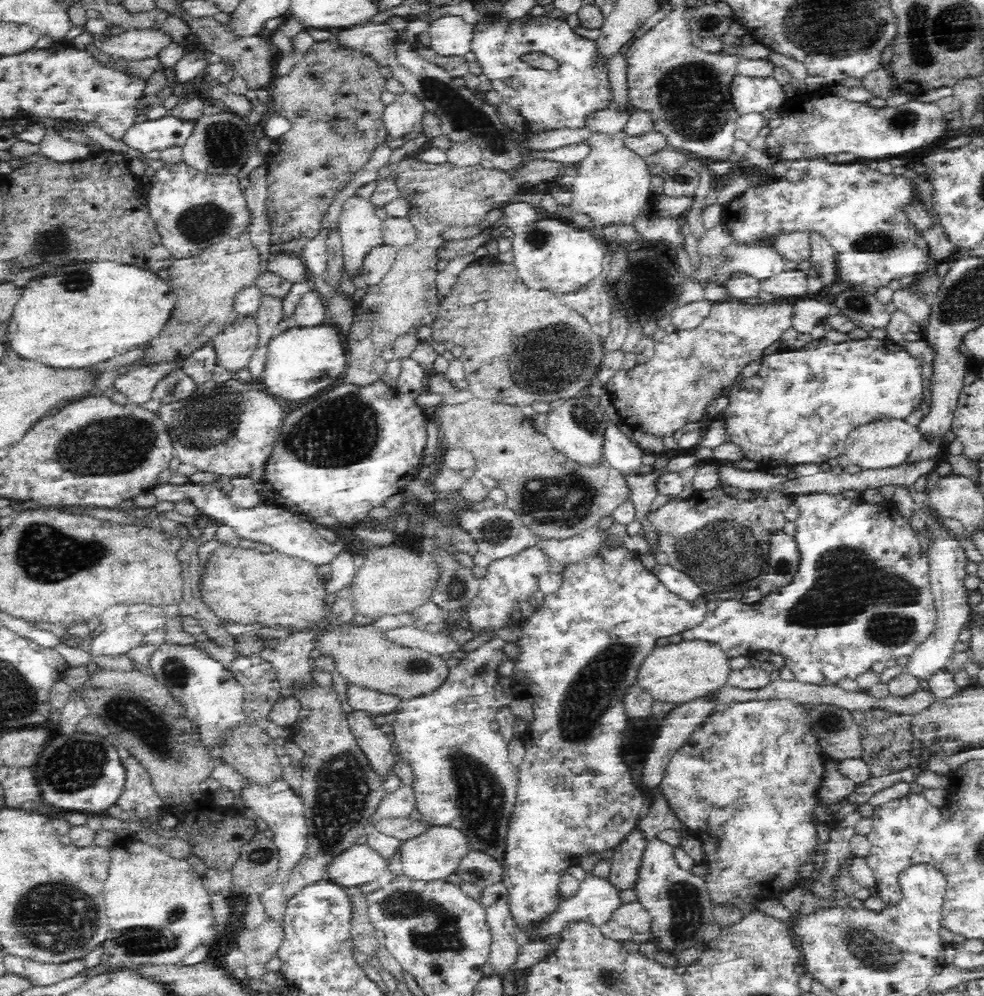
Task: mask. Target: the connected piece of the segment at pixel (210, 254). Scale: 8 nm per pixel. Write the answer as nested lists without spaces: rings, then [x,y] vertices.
[[[249,235],[238,240],[222,239],[192,258],[175,259],[167,268],[168,284],[176,295],[172,316],[160,330],[160,336],[152,338],[150,344],[144,347],[146,352],[142,354],[142,360],[149,365],[172,362],[176,368],[181,368],[187,356],[220,334],[224,325],[235,317],[233,308],[236,293],[255,284],[258,268],[258,251]]]

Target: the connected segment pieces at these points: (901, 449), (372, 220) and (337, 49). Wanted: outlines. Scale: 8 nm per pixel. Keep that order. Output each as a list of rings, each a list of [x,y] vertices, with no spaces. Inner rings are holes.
[[[879,419],[874,423],[867,423],[852,430],[845,442],[845,455],[850,464],[859,466],[863,470],[879,470],[900,466],[906,463],[908,456],[918,447],[922,433],[918,426],[912,426],[905,419]]]
[[[358,196],[348,198],[339,216],[338,233],[342,241],[342,260],[352,278],[363,273],[366,255],[384,245],[382,220],[374,213],[370,200]]]
[[[331,39],[327,41],[316,41],[313,46],[303,54],[303,56],[297,58],[297,63],[292,68],[289,74],[286,76],[276,76],[271,83],[268,84],[268,91],[270,94],[270,100],[273,102],[272,115],[282,116],[290,121],[290,130],[286,134],[282,134],[276,139],[273,139],[269,152],[267,153],[267,172],[266,172],[266,186],[267,198],[265,203],[266,217],[268,217],[268,226],[270,228],[270,240],[274,244],[282,244],[282,242],[290,242],[290,240],[296,240],[296,238],[302,238],[305,236],[308,239],[314,238],[321,229],[322,218],[326,214],[326,211],[338,191],[341,191],[351,180],[352,176],[364,168],[364,164],[368,162],[368,158],[372,156],[374,152],[374,146],[387,143],[388,133],[387,128],[384,126],[383,112],[385,111],[385,105],[382,103],[380,96],[386,89],[387,78],[381,75],[379,69],[380,65],[374,61],[370,55],[362,53],[358,50],[348,49],[341,47],[338,42],[333,42]]]

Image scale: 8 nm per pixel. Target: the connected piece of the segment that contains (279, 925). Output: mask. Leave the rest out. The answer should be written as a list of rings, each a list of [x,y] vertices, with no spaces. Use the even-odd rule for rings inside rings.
[[[266,916],[262,926],[254,930],[242,929],[236,938],[236,946],[246,955],[247,980],[261,980],[266,973],[264,964],[276,957],[284,941],[283,921]]]

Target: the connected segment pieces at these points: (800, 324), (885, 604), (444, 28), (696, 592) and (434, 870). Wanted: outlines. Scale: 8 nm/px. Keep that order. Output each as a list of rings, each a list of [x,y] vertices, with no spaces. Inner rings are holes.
[[[795,298],[792,300],[790,323],[799,334],[810,334],[813,327],[822,323],[829,315],[831,304],[814,298]]]
[[[826,493],[795,495],[792,499],[799,508],[795,542],[801,559],[796,576],[754,604],[736,599],[708,600],[704,620],[681,632],[682,640],[714,643],[729,659],[781,654],[794,674],[793,680],[812,685],[855,680],[874,662],[909,657],[934,632],[937,621],[926,556],[931,539],[925,530],[914,531],[908,519],[895,514],[888,500],[879,504],[851,502]]]
[[[444,16],[435,20],[428,30],[432,50],[442,57],[464,57],[471,51],[472,24],[460,16]]]
[[[657,564],[651,570],[659,577],[668,590],[671,590],[684,600],[697,600],[704,593],[700,590],[698,583],[692,580],[691,576],[676,570],[673,566]]]
[[[431,825],[424,834],[403,841],[399,849],[404,875],[411,880],[423,882],[454,879],[456,866],[472,850],[462,831],[450,826],[434,825]]]

